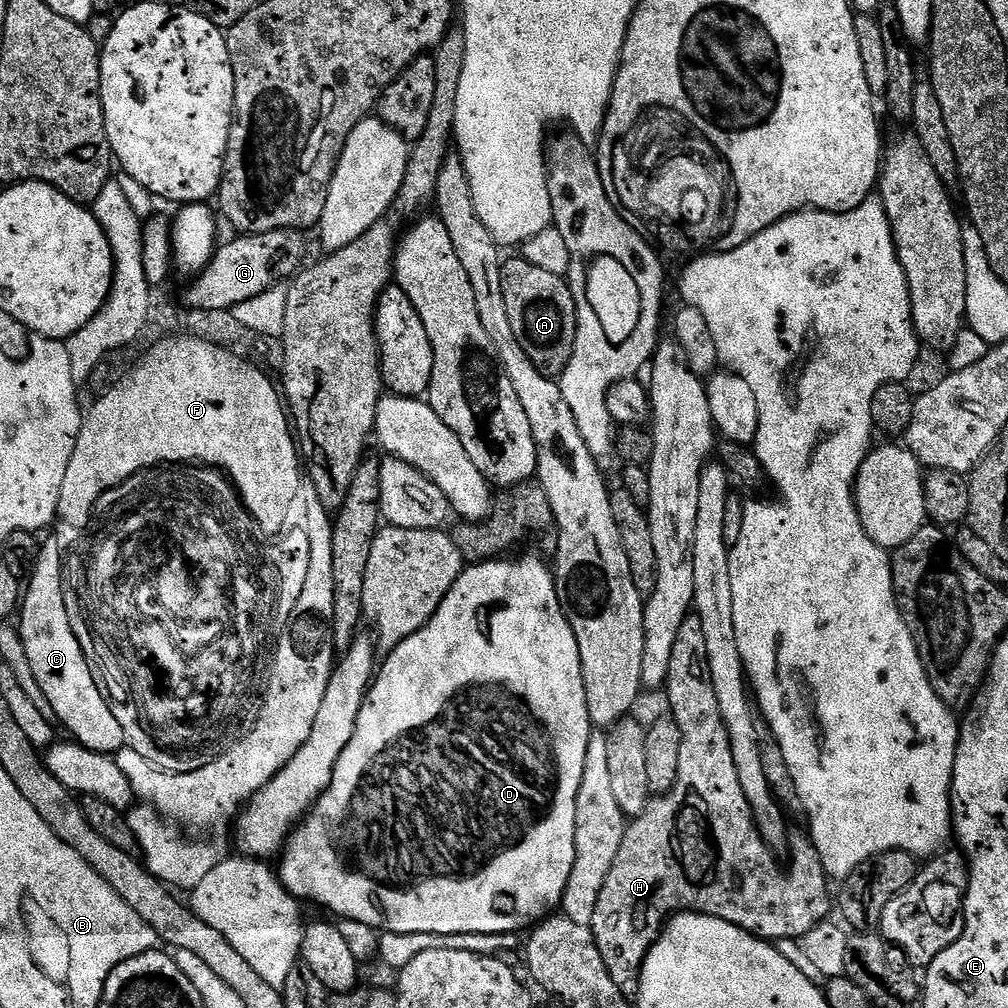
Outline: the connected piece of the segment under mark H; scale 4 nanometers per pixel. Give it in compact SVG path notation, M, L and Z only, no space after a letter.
M689 614L682 622L678 630L678 642L674 642L674 654L670 654L670 670L668 671L668 682L666 693L668 692L668 704L670 715L678 722L678 730L682 730L682 755L678 757L678 778L674 786L664 796L658 796L648 801L646 810L641 816L635 817L625 827L622 846L618 846L618 858L614 858L614 866L610 866L610 874L606 876L606 886L602 886L602 894L598 896L598 906L594 908L594 918L591 922L591 929L594 938L597 940L598 948L602 958L605 959L606 969L610 976L614 978L614 983L627 998L636 998L640 994L640 972L644 968L644 960L648 952L655 946L660 938L660 933L664 931L669 920L677 913L681 912L701 912L703 916L713 916L722 918L722 922L730 922L742 930L746 930L750 935L758 937L760 940L777 942L779 940L790 939L799 941L814 926L825 923L828 916L834 912L834 892L828 889L830 877L828 871L822 866L822 858L818 850L812 845L811 835L803 831L793 831L790 836L790 849L792 848L792 861L788 864L788 869L783 872L780 864L776 861L777 853L768 847L767 842L762 838L762 834L756 825L756 816L752 813L750 802L742 790L742 782L738 780L738 766L734 766L734 754L730 750L730 738L722 718L722 710L718 708L718 697L714 694L714 682L710 680L710 662L706 654L706 637L702 634L702 622L695 616Z

